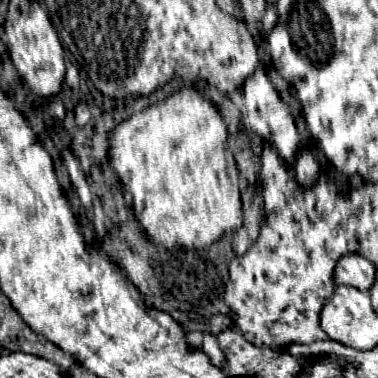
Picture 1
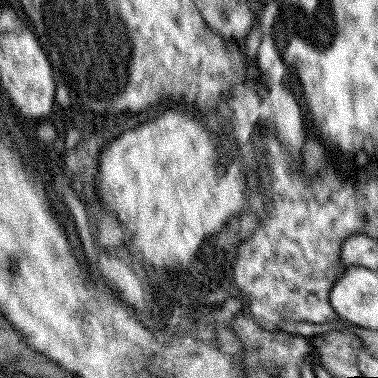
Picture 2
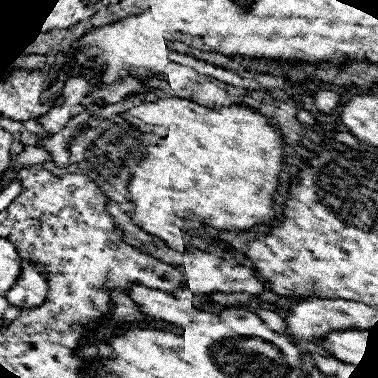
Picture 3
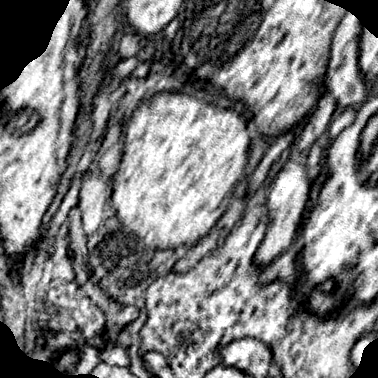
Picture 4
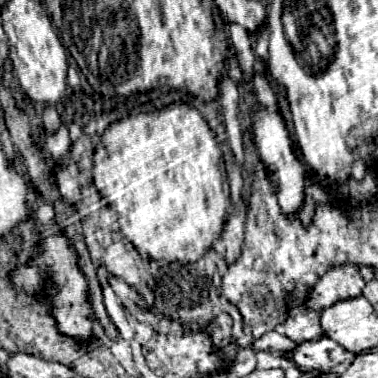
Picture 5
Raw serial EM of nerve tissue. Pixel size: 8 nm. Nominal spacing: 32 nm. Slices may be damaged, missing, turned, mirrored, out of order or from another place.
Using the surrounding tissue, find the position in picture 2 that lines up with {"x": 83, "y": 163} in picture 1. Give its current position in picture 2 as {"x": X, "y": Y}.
{"x": 76, "y": 182}

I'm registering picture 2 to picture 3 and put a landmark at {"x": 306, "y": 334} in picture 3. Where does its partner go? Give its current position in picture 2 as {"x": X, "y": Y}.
{"x": 243, "y": 13}

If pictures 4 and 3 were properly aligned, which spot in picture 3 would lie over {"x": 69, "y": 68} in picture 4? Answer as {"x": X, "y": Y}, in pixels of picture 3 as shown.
{"x": 298, "y": 41}

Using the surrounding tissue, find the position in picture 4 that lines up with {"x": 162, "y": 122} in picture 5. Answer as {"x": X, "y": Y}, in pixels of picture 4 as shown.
{"x": 211, "y": 120}

